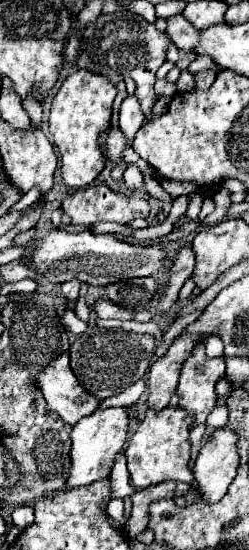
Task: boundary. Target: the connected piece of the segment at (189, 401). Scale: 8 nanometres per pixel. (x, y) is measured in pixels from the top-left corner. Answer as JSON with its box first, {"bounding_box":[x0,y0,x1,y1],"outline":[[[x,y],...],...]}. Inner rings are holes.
{"bounding_box":[177,344,225,426],"outline":[[[197,344],[193,356],[183,364],[181,368],[181,382],[177,386],[179,404],[195,414],[193,426],[205,424],[207,414],[217,404],[215,394],[215,382],[225,374],[225,362],[223,358],[207,360],[205,346]]]}

